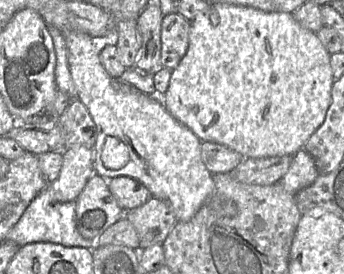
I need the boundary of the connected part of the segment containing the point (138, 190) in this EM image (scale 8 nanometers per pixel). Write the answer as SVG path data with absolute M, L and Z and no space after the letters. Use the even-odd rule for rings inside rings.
M119 176L108 179L107 185L124 212L142 206L152 197L142 183L130 177Z

